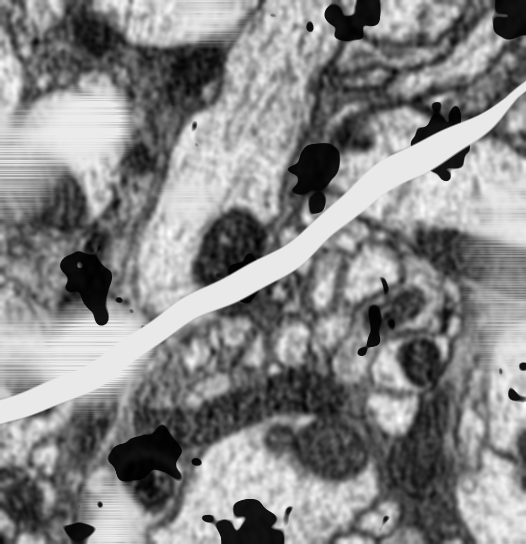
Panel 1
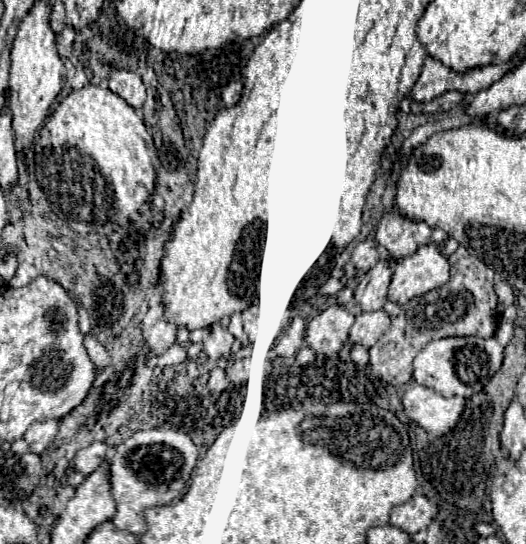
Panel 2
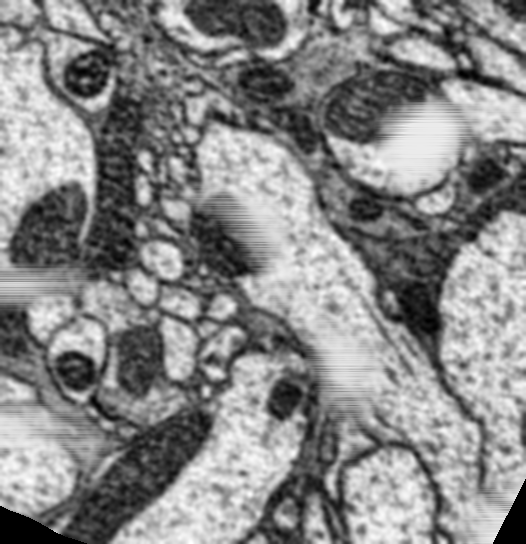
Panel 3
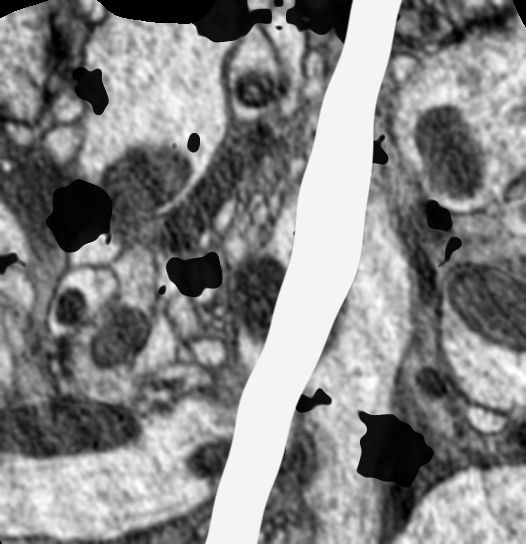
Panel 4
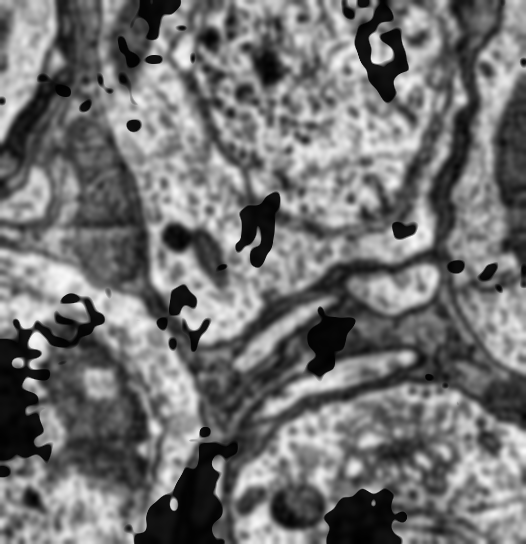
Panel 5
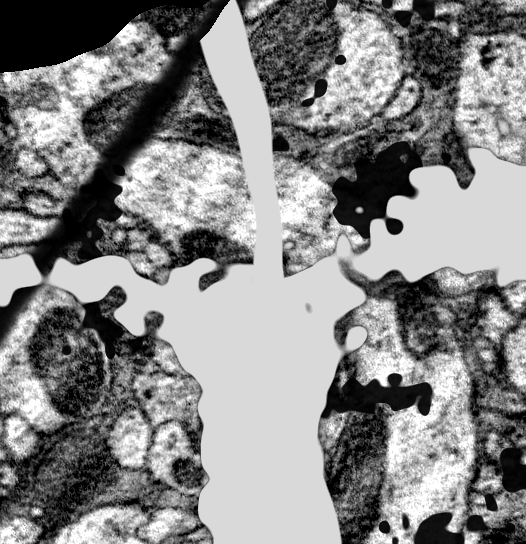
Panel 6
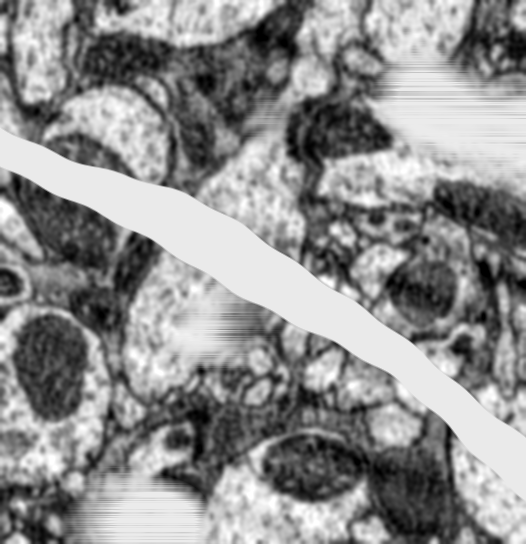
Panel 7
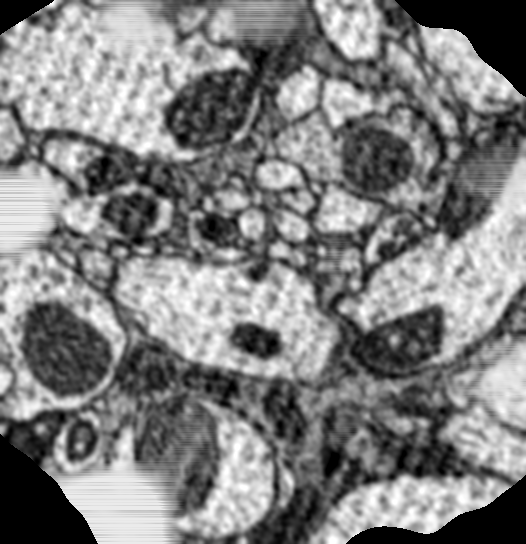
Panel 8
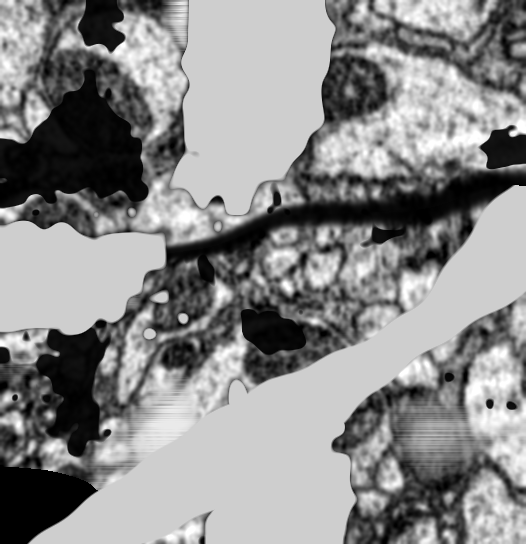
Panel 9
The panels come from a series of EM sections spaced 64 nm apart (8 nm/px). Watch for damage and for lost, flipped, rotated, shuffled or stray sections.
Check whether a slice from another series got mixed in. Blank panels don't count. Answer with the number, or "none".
5

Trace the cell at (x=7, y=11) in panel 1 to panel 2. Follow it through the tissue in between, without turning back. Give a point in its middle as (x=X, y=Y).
(x=58, y=19)

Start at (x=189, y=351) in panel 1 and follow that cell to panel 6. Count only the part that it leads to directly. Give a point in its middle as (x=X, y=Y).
(x=136, y=239)

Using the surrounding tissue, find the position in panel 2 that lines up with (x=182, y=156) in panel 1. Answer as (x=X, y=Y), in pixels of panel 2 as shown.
(x=209, y=160)

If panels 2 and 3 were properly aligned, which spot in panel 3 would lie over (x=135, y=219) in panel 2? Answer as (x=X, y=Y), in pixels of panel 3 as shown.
(x=323, y=142)

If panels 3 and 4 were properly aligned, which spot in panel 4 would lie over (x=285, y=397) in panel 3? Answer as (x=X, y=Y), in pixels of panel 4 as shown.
(x=205, y=461)

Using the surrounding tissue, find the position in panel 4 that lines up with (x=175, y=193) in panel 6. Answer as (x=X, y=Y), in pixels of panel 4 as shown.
(x=368, y=260)

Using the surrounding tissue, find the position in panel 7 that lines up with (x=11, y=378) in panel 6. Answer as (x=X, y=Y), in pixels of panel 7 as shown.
(x=322, y=521)

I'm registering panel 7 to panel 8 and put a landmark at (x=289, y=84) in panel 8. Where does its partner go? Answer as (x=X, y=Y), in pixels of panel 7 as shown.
(x=384, y=441)

